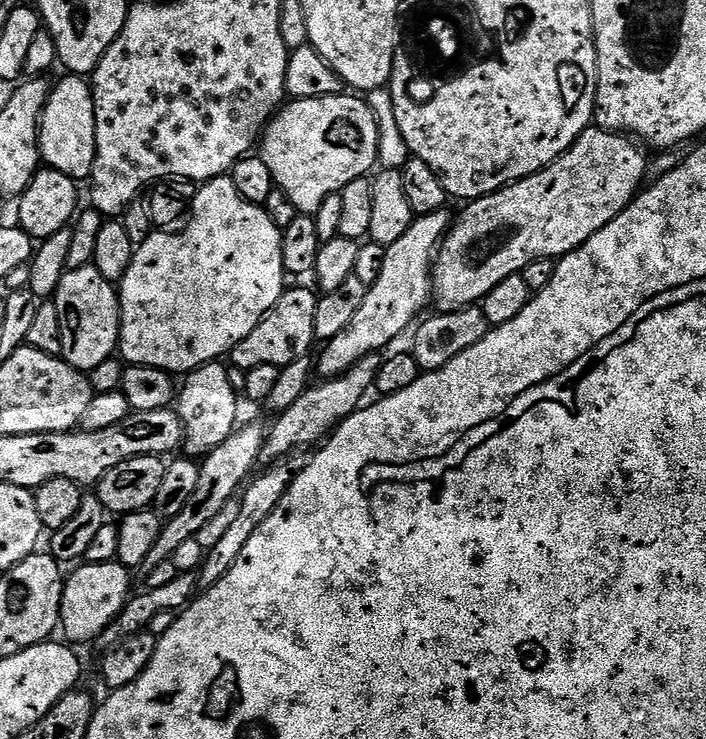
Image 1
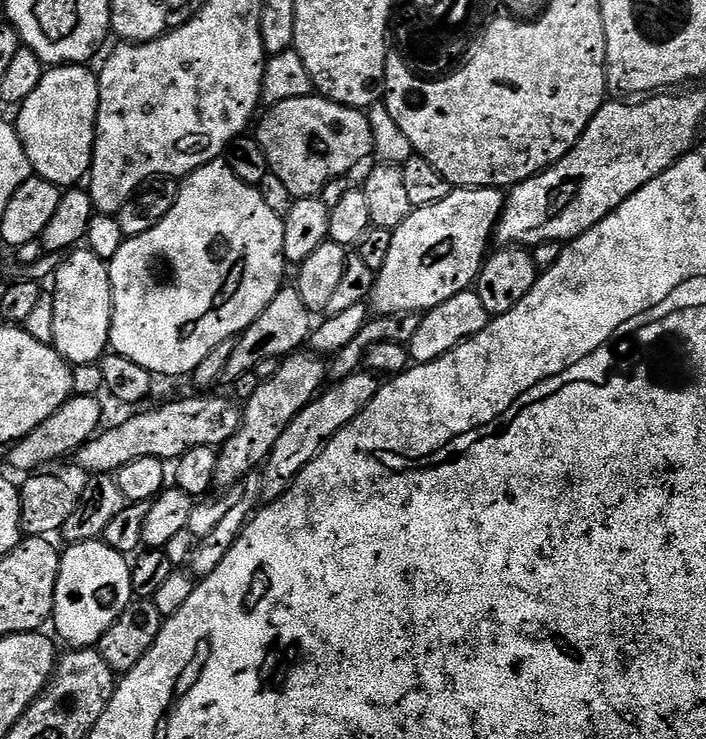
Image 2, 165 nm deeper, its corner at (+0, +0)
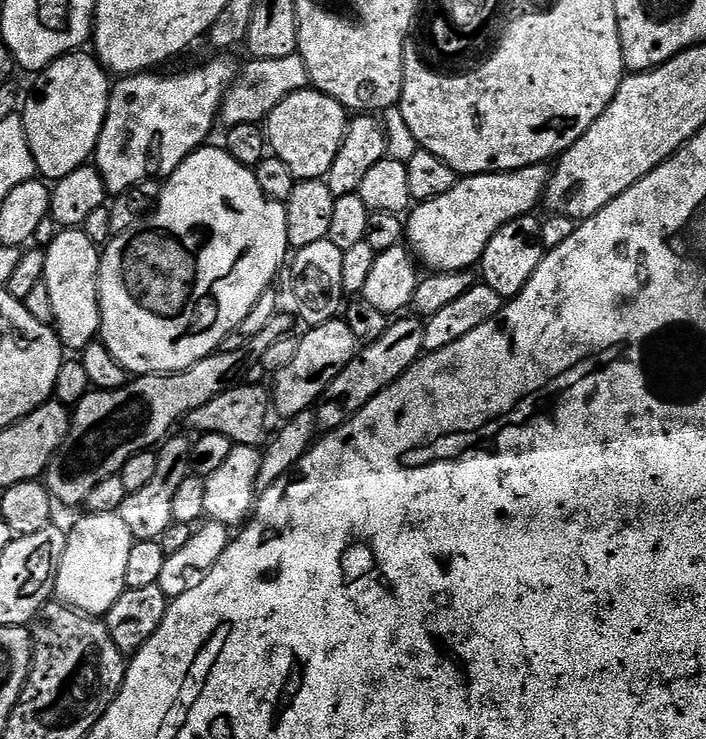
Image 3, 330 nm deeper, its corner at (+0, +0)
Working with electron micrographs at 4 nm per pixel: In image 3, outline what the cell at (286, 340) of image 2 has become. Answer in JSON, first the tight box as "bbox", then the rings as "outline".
{"bbox":[42,314,294,508],"outline":[[[278,314],[266,322],[266,326],[262,326],[254,338],[238,346],[238,350],[217,350],[194,362],[194,366],[185,372],[136,376],[118,390],[89,391],[75,405],[66,442],[62,442],[42,477],[42,483],[48,487],[53,501],[57,505],[65,504],[68,508],[75,504],[83,505],[90,490],[94,490],[102,478],[117,475],[120,467],[134,454],[155,449],[175,429],[172,427],[179,420],[181,423],[190,413],[198,410],[198,406],[206,406],[210,398],[218,398],[218,394],[241,383],[250,366],[260,362],[262,354],[266,354],[266,350],[274,346],[278,338],[293,331],[292,324],[294,320],[291,315]]]}

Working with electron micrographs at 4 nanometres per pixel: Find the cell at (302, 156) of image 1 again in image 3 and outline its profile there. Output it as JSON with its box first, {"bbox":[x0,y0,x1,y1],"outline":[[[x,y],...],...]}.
{"bbox":[266,90,350,180],"outline":[[[305,90],[290,94],[268,115],[266,144],[271,155],[286,164],[297,180],[319,180],[327,177],[330,166],[344,141],[344,133],[350,123],[346,109],[338,101],[323,92]]]}

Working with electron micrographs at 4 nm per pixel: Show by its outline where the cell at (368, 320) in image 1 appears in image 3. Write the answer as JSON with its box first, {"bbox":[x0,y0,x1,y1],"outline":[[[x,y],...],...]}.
{"bbox":[407,163,549,274],"outline":[[[542,163],[532,164],[529,168],[519,168],[513,172],[487,172],[481,176],[465,176],[457,179],[455,186],[446,190],[446,194],[438,194],[438,198],[433,200],[421,200],[407,213],[407,247],[413,257],[423,267],[425,264],[428,267],[427,271],[432,274],[475,269],[486,250],[486,242],[490,242],[490,238],[494,238],[494,234],[498,234],[498,230],[502,230],[506,222],[537,211],[536,204],[538,208],[544,194],[544,187],[548,185],[549,175],[549,165]]]}

